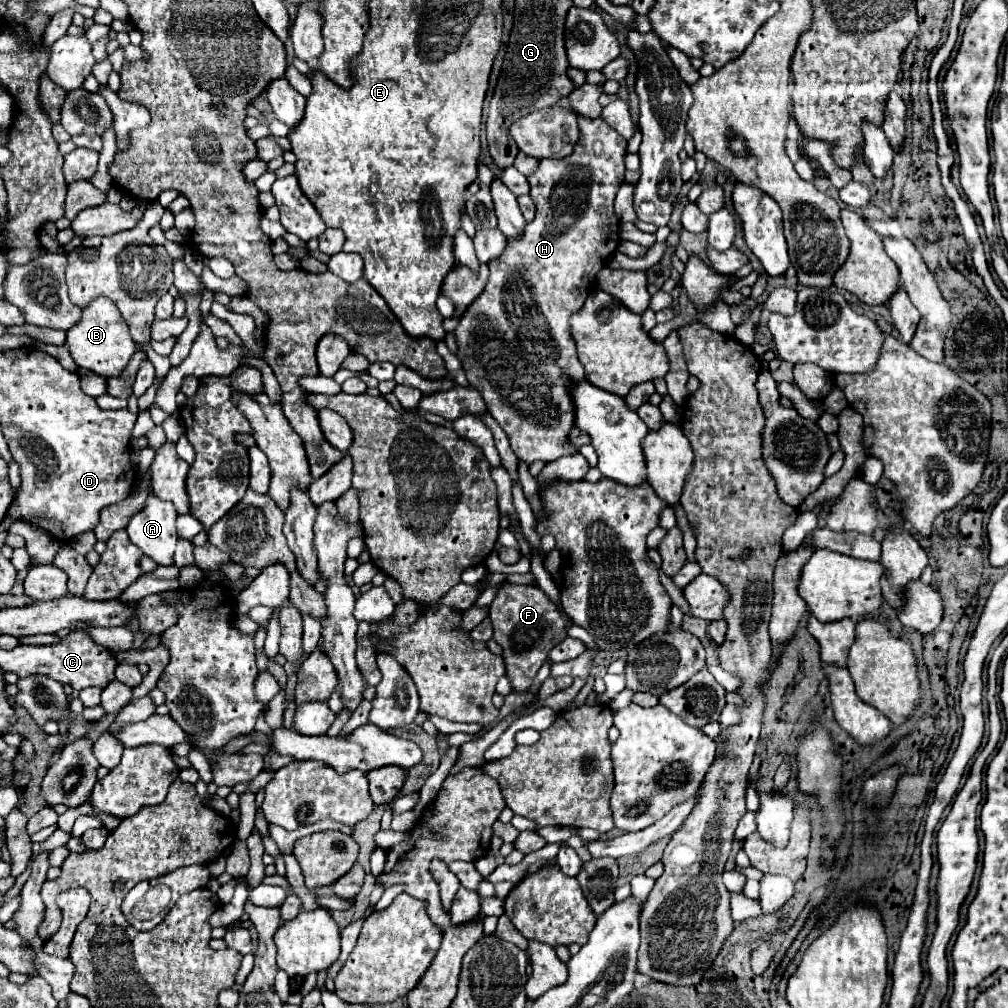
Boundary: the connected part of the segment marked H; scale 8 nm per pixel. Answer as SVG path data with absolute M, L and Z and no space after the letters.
M578 116L578 128L580 138L576 148L582 148L580 156L570 154L566 158L542 160L540 168L528 176L536 216L524 226L518 238L508 238L500 258L490 262L490 278L482 294L468 306L454 330L458 358L466 370L470 386L480 390L488 412L506 432L510 448L528 464L534 460L552 462L564 454L576 452L576 448L568 446L568 432L574 426L574 406L560 380L560 370L566 370L578 380L586 380L586 374L576 356L576 342L570 334L570 316L582 310L588 294L596 286L596 274L620 244L620 220L614 214L614 196L624 182L628 142L602 118Z

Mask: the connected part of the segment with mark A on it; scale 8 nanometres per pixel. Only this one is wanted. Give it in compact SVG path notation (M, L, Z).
M150 492L148 498L146 498L144 508L130 520L130 524L126 526L126 532L128 532L130 540L132 540L132 544L136 544L156 564L170 566L174 550L176 550L176 542L178 542L178 534L176 534L176 526L174 526L176 516L178 516L178 512L174 510L172 502L162 502L156 494Z

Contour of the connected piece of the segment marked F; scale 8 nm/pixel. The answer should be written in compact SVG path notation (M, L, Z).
M510 582L498 584L496 598L488 606L494 634L492 638L502 646L502 660L506 664L506 678L514 692L528 692L536 672L548 658L548 652L566 638L566 618L560 616L556 604L536 586L518 586Z

